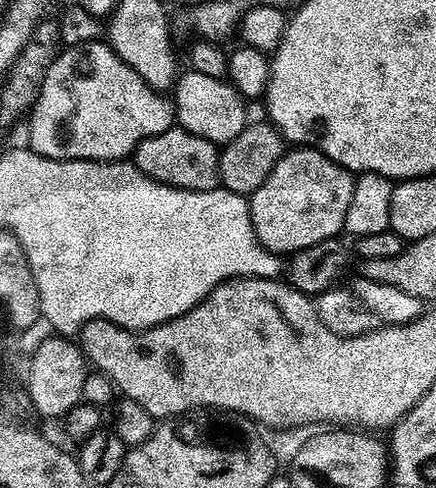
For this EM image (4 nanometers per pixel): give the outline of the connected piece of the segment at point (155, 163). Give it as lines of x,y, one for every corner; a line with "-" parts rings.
173,124
166,132
142,140
134,151
136,167
155,182
179,190
214,190
220,186
220,150
210,140
194,136
181,126

